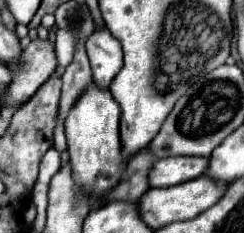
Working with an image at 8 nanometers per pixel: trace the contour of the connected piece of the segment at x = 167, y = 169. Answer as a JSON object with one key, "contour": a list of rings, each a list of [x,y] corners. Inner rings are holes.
{"contour":[[[164,157],[150,171],[150,187],[170,187],[200,177],[208,169],[206,157]]]}

